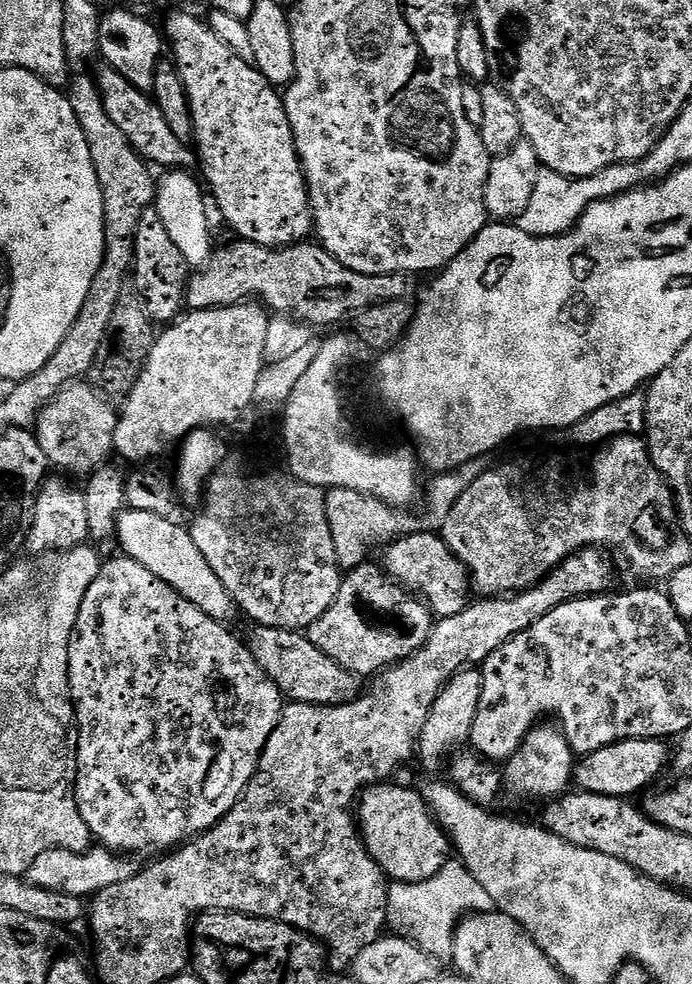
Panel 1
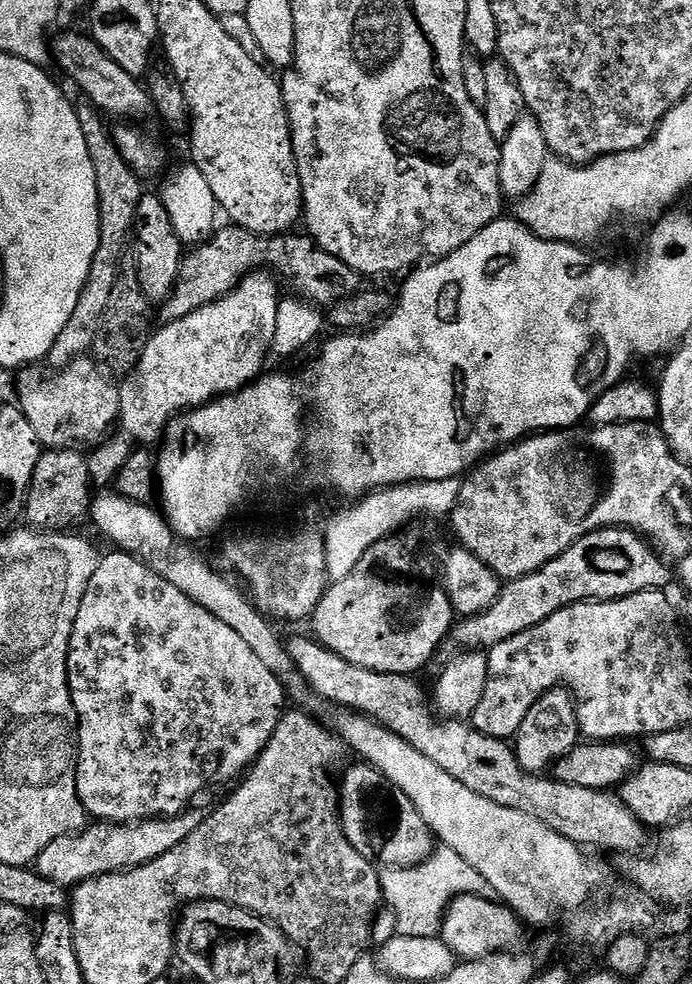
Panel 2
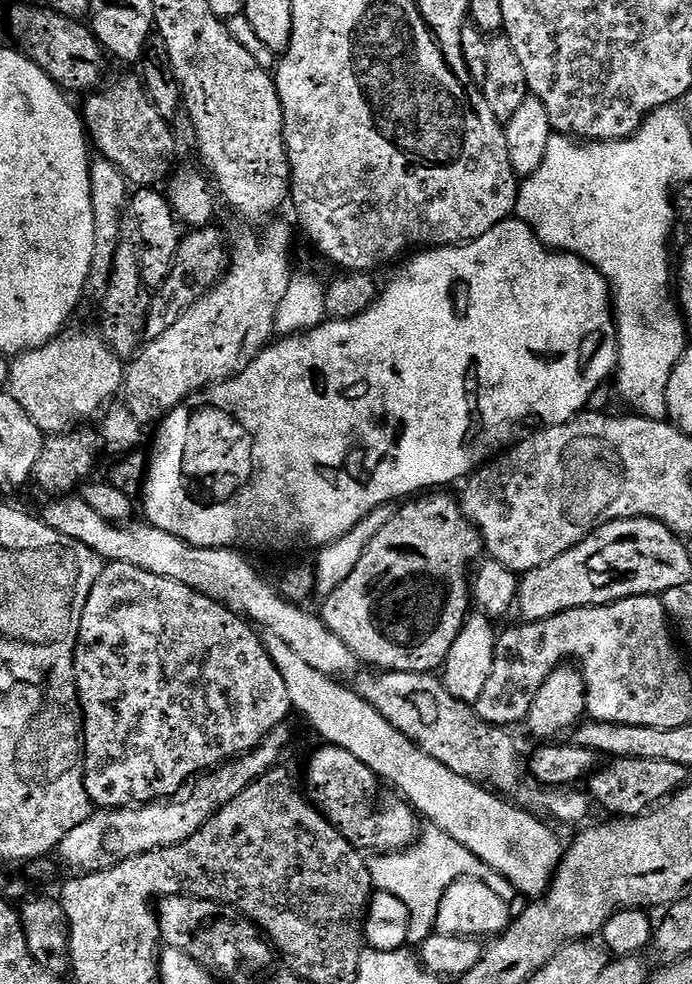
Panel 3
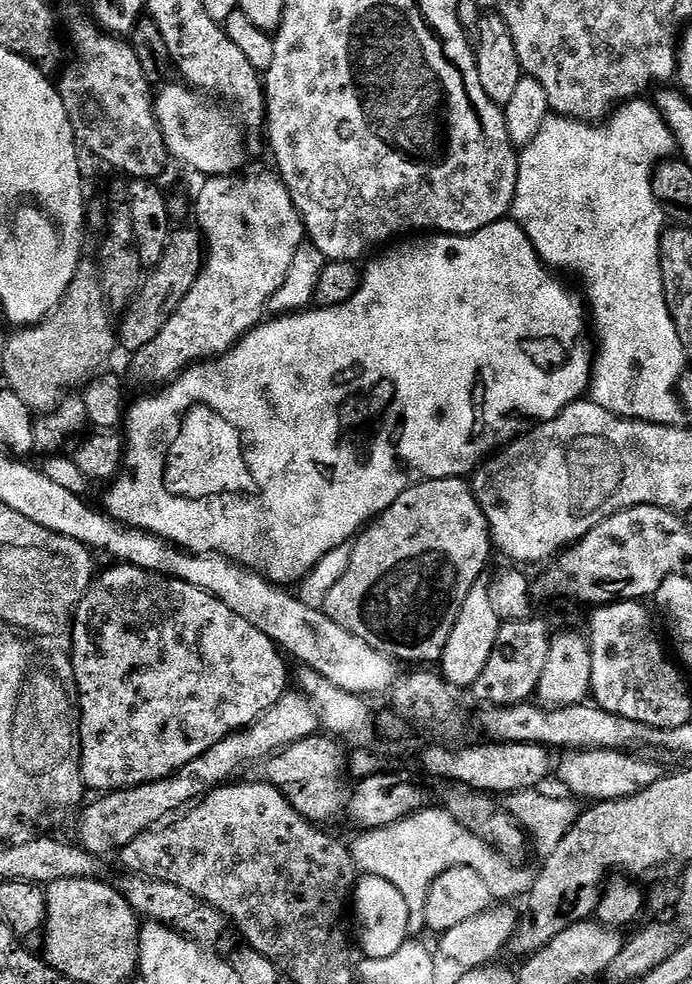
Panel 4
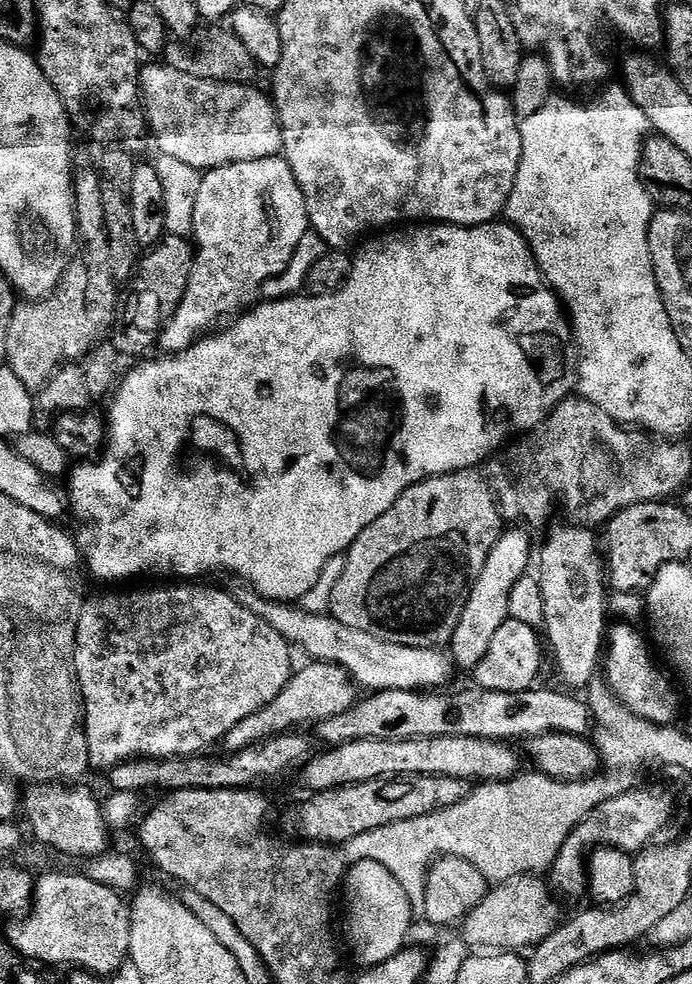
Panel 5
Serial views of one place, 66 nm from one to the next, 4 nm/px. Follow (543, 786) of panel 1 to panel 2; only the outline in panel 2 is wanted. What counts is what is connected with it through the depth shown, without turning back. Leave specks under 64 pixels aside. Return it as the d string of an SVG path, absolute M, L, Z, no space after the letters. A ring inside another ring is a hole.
M567 687L551 688L534 706L530 706L530 714L522 718L522 726L514 737L516 760L522 770L535 774L544 774L561 760L570 750L581 743L580 723L576 721L576 701Z

